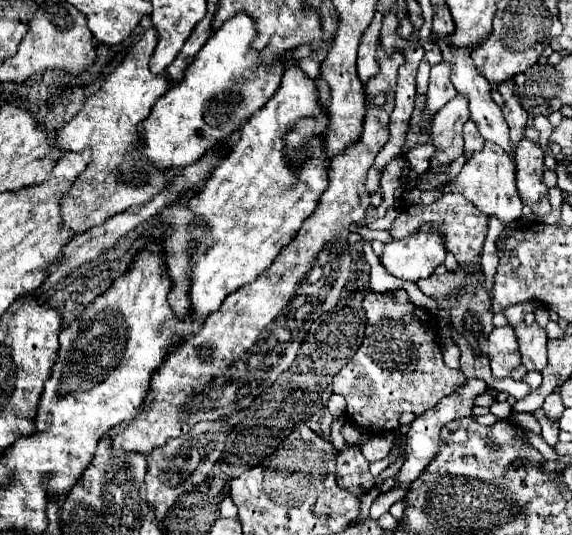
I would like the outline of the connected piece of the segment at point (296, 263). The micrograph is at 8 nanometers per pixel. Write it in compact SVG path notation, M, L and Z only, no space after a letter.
M380 43L378 63L378 75L364 83L364 97L370 101L384 93L386 101L384 105L366 103L362 135L332 159L330 185L322 193L318 209L302 223L292 243L282 249L280 257L254 283L230 293L220 309L204 319L202 329L170 353L158 369L158 377L150 383L154 401L140 411L126 431L112 439L114 445L126 451L150 453L170 437L186 435L198 421L214 421L250 407L254 395L270 387L294 363L310 325L322 313L336 309L350 275L350 225L364 219L370 207L366 175L390 137L388 123L394 109L396 71L404 63L404 55L400 51L388 55Z

